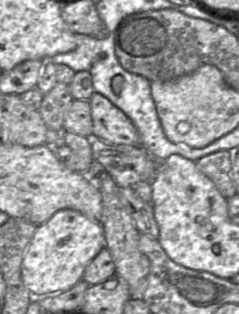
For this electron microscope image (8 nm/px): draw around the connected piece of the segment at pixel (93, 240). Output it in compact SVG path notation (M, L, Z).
M61 209L37 226L22 260L22 281L34 297L67 291L82 280L86 266L104 247L106 240L100 222L77 210Z

